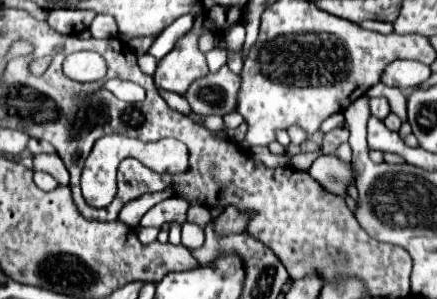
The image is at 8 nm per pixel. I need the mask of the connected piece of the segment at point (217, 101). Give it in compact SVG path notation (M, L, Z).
M223 65L219 73L209 73L207 77L195 81L187 91L187 101L193 113L225 117L237 111L239 85L241 77Z

